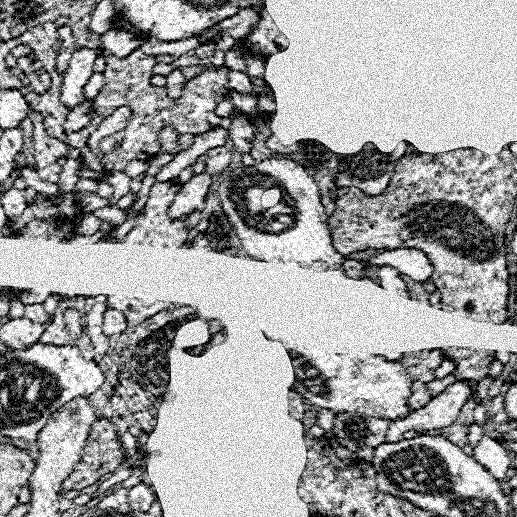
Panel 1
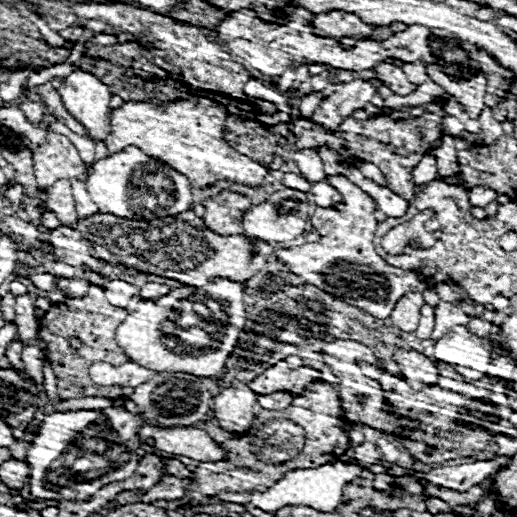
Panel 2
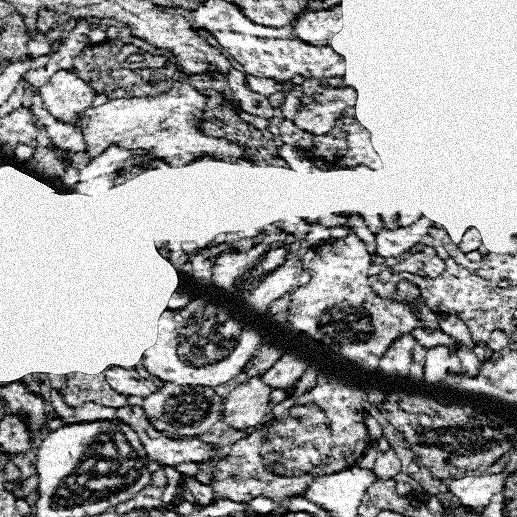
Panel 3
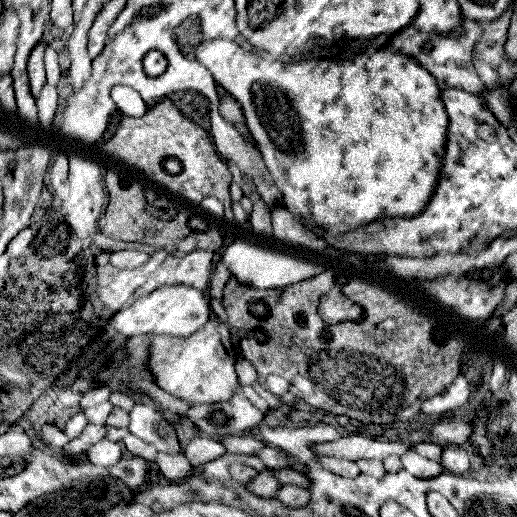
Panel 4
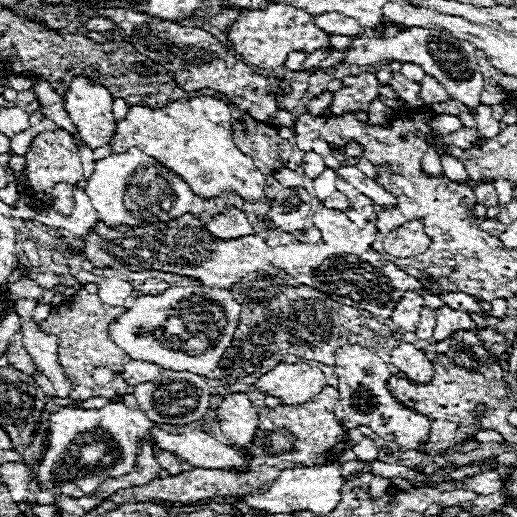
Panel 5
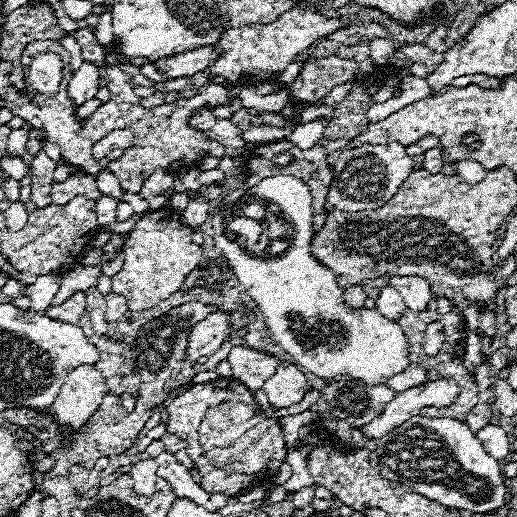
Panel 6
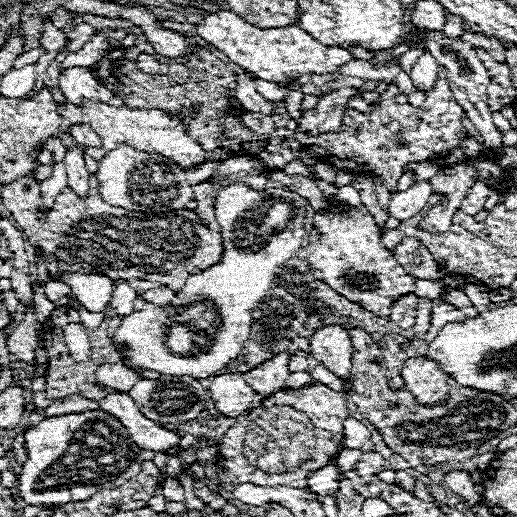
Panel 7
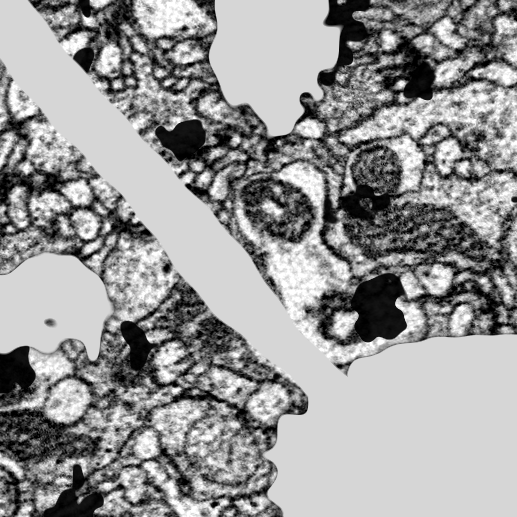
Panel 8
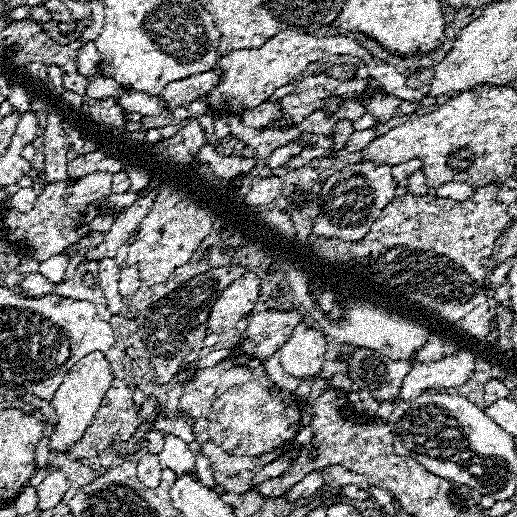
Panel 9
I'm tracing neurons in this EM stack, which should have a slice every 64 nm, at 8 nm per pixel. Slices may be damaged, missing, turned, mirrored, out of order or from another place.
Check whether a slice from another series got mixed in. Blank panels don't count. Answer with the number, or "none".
4

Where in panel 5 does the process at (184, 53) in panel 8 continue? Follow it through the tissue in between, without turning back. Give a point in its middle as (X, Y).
(408, 90)

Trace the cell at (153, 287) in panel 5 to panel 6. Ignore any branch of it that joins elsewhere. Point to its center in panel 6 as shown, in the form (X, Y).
(354, 297)

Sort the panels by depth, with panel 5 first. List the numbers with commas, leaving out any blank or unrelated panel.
5, 2, 3, 7, 8, 6, 9, 1

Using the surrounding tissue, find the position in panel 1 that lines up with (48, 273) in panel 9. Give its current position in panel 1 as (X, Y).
(33, 319)

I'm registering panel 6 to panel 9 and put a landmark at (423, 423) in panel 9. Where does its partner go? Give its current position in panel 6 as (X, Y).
(410, 446)

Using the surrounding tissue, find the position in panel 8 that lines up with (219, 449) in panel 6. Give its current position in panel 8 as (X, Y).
(207, 459)

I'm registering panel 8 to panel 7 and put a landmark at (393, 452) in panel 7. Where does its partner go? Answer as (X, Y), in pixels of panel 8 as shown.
(108, 464)

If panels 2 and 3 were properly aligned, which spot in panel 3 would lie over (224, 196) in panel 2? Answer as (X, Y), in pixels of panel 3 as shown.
(217, 255)

